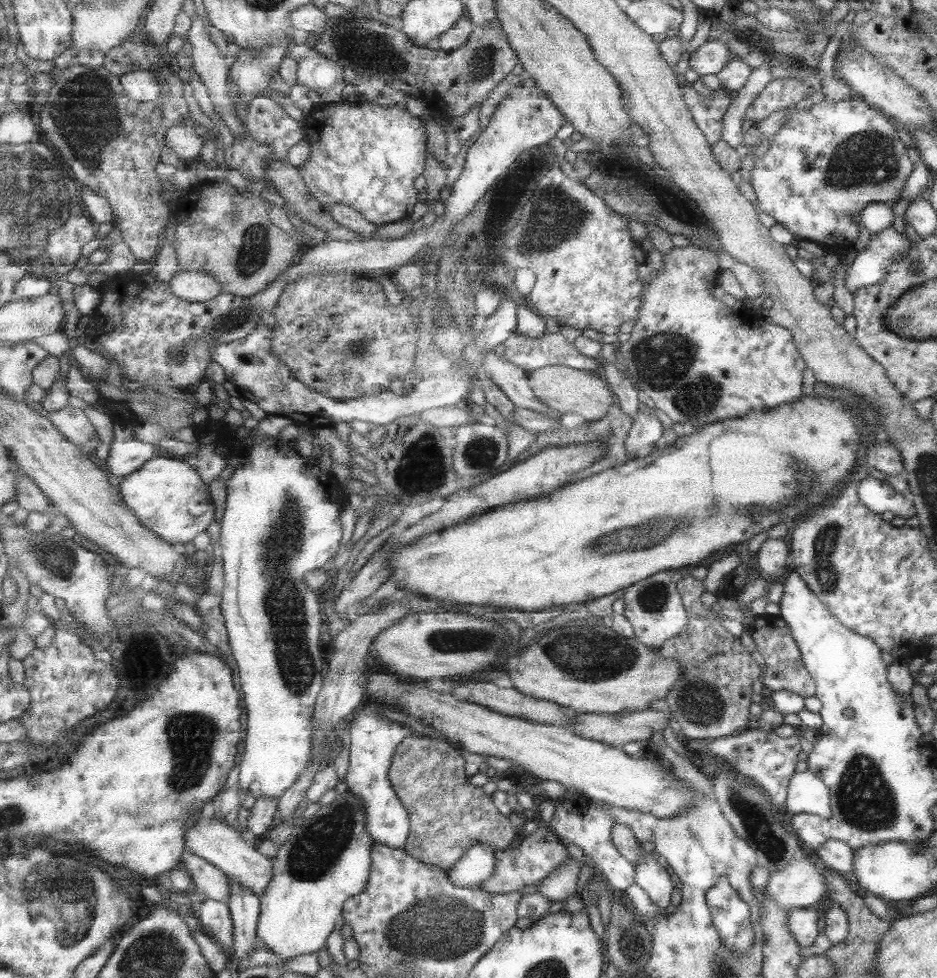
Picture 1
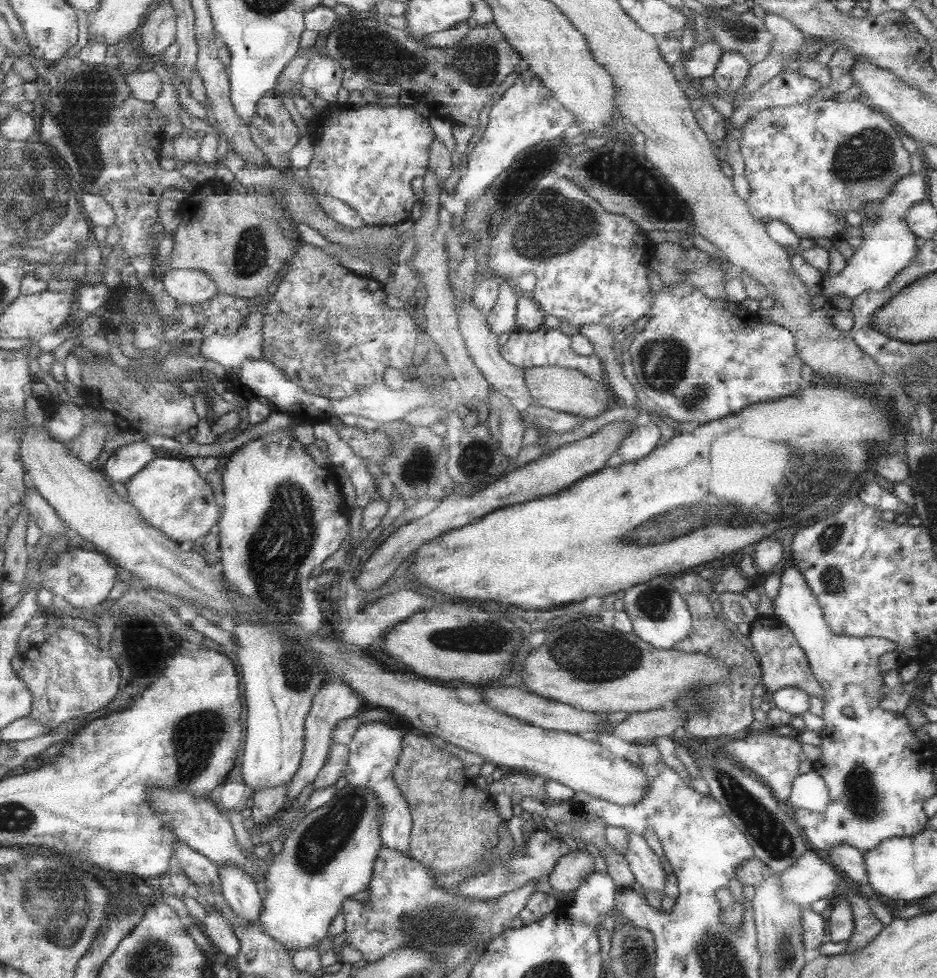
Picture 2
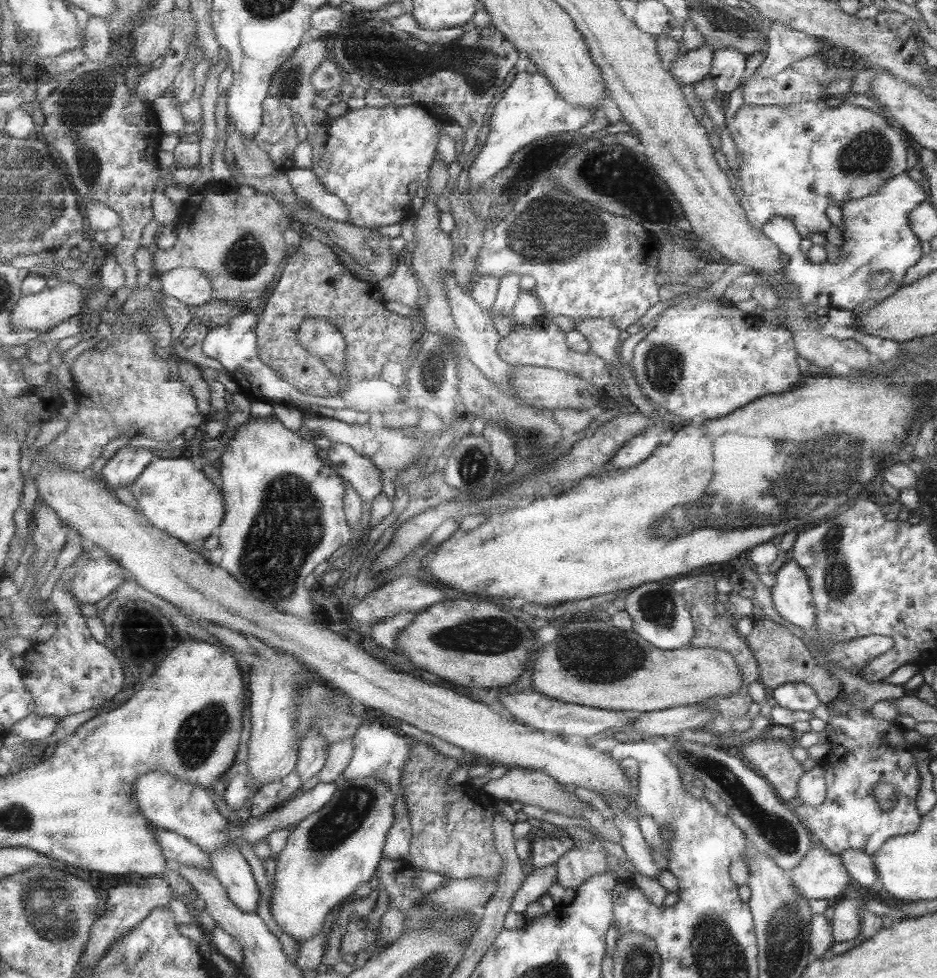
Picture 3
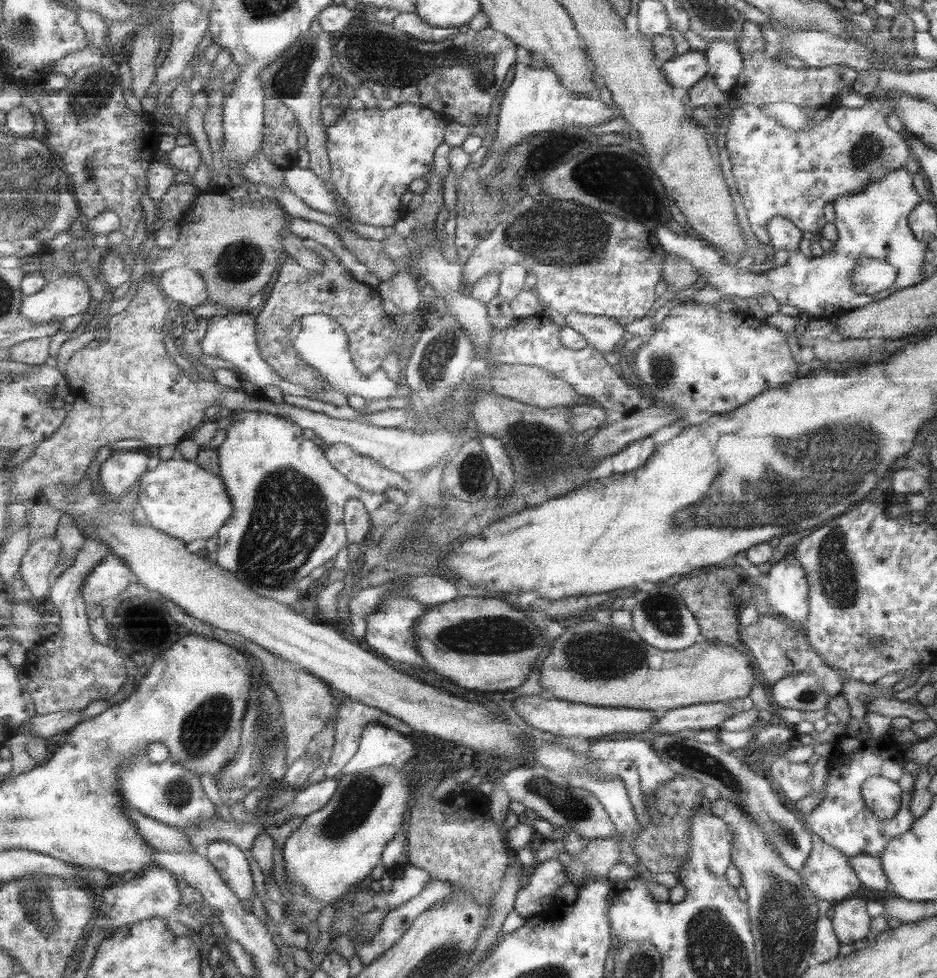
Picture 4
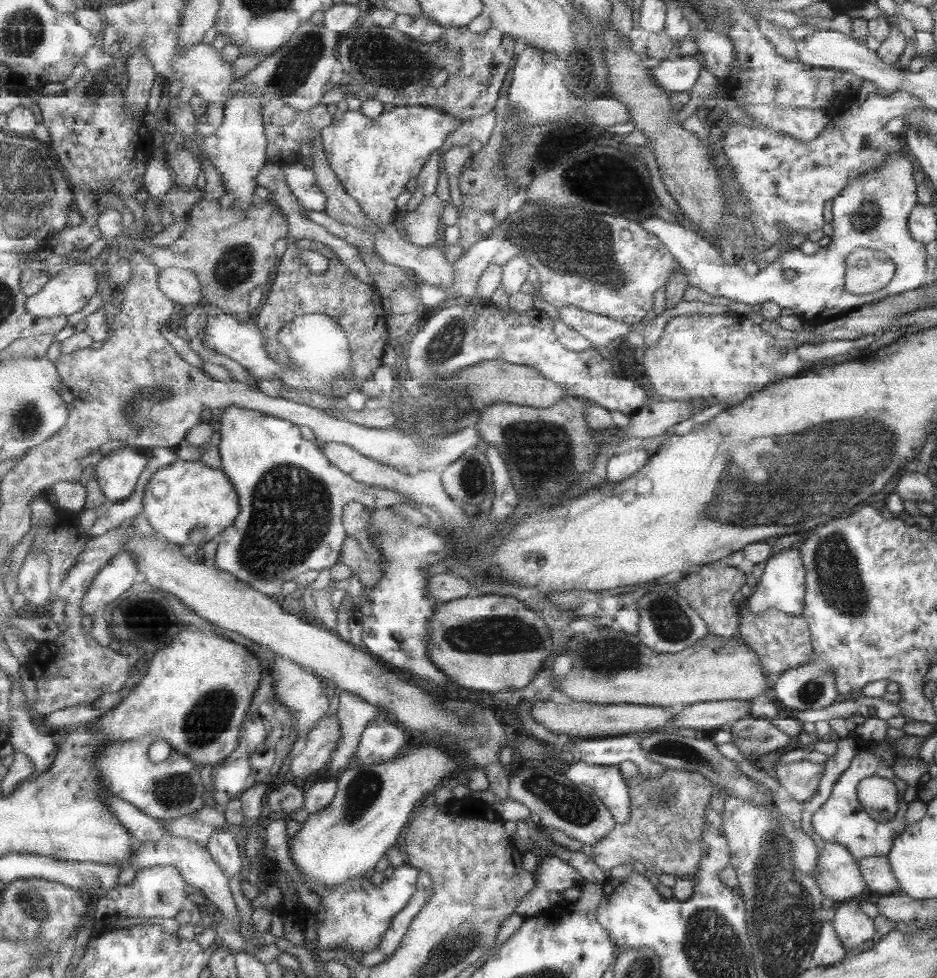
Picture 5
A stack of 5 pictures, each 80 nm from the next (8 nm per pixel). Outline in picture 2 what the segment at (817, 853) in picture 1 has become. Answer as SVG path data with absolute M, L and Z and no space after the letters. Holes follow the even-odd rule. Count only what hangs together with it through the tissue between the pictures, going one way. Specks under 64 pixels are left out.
M837 845L831 847L824 857L837 868L845 881L853 880L857 884L865 884L868 880L862 853L846 845Z

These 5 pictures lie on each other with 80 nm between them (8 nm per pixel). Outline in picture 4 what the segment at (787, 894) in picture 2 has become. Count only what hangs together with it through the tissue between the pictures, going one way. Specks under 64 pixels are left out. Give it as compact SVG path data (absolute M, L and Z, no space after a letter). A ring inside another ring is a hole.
M811 834L811 851L807 857L804 867L798 871L805 886L821 900L833 904L834 902L849 899L853 892L859 888L859 879L855 876L854 870L849 866L848 857L843 853L837 852L835 848L827 846L821 842L815 834Z

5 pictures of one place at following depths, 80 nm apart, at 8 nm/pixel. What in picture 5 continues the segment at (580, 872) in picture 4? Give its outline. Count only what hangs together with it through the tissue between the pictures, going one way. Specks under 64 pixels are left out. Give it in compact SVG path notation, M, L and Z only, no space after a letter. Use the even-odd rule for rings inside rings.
M665 767L665 774L661 776L661 778L645 778L645 776L641 776L638 774L637 776L630 778L628 780L628 784L630 785L630 793L631 793L631 814L629 820L624 823L616 823L615 828L607 834L607 837L601 842L597 843L595 847L593 847L593 857L598 865L603 867L603 870L611 870L611 868L615 868L615 866L621 866L621 864L625 864L625 866L633 866L635 862L640 862L643 864L647 870L654 872L657 875L660 874L671 874L675 878L689 878L698 873L698 870L701 866L701 861L704 860L704 846L703 846L703 834L705 828L709 825L707 818L707 811L709 804L711 804L711 800L713 800L713 796L720 796L724 799L727 799L731 796L730 792L727 789L722 789L718 786L713 786L711 782L703 776L703 774L697 774L695 772L689 772L689 770L671 770L671 768Z

